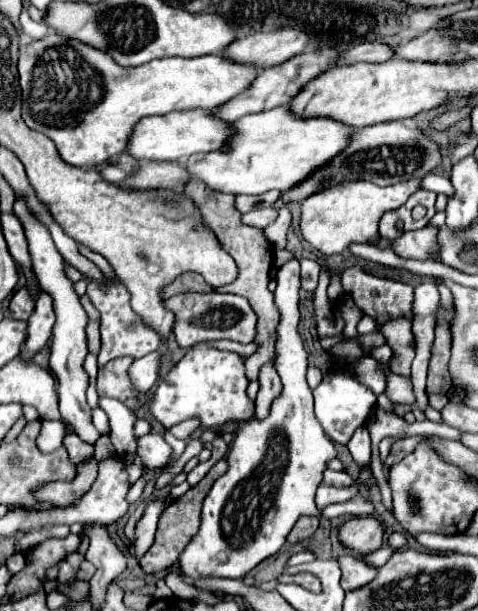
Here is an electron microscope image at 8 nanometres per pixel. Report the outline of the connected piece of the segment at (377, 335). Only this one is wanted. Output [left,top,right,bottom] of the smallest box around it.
[358,330,386,356]

